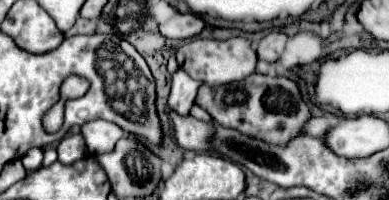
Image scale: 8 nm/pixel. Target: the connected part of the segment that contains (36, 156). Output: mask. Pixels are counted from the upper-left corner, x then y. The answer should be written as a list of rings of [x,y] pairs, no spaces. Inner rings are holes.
[[[33,147],[29,149],[23,157],[21,157],[21,163],[25,165],[27,171],[35,171],[41,167],[41,161],[43,161],[43,149],[41,147]]]

